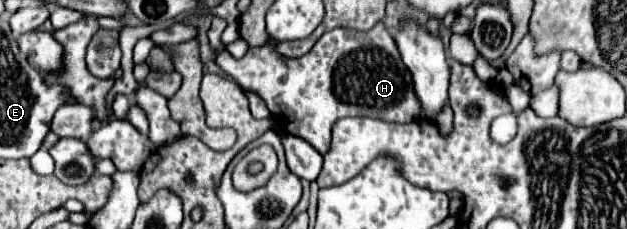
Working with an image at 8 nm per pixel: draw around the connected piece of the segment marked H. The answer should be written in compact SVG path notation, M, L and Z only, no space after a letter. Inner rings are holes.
M383 23L365 33L333 29L299 59L281 57L275 45L269 43L249 49L243 59L219 51L215 63L243 89L263 97L279 129L313 143L321 155L329 151L331 127L341 117L375 117L395 123L419 119L419 101L413 93L411 73L401 63L395 41Z

